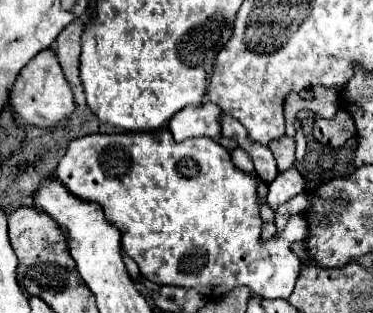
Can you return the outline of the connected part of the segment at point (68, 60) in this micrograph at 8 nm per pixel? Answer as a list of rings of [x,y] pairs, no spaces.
[[[73,21],[59,33],[55,41],[55,51],[59,57],[59,63],[63,67],[63,73],[71,85],[79,83],[79,53],[81,53],[81,33],[83,33],[83,21]]]

